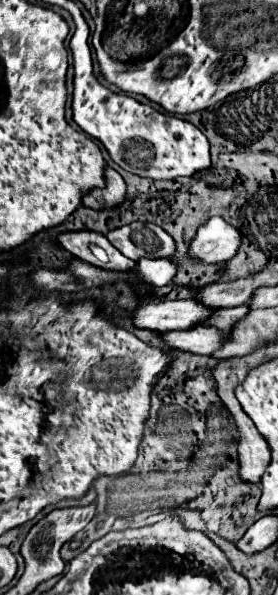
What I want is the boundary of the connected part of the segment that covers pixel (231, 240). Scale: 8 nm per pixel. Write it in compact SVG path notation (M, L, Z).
M213 216L207 224L203 224L195 238L189 244L189 258L193 262L203 264L219 264L229 258L233 258L233 252L237 252L237 246L241 242L241 236L237 228L229 226L223 218Z

